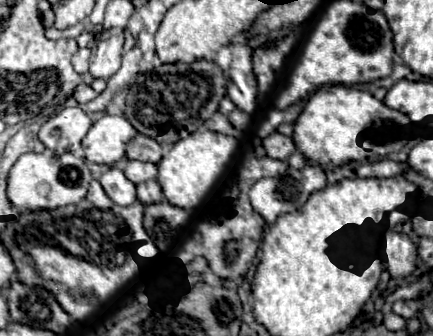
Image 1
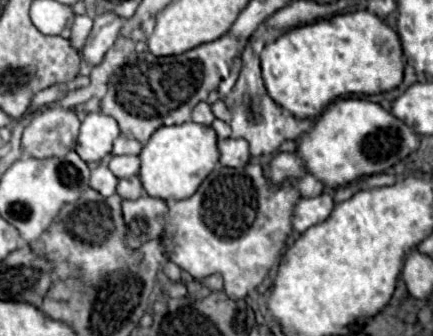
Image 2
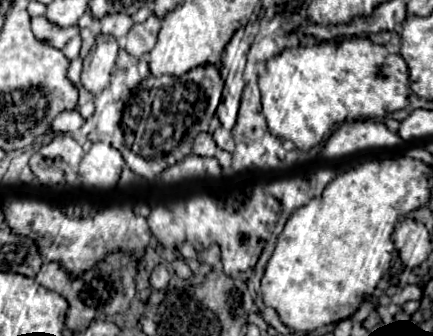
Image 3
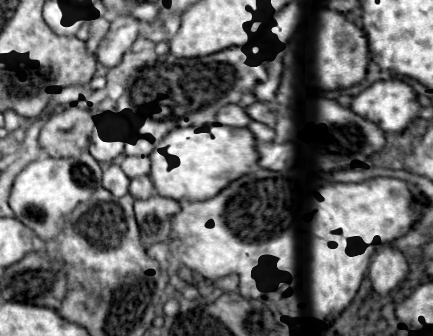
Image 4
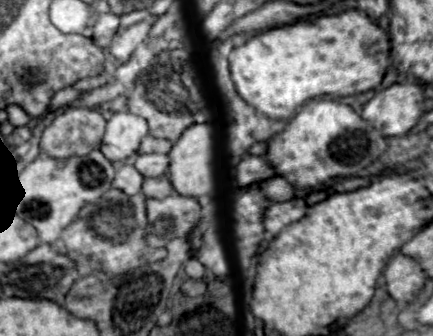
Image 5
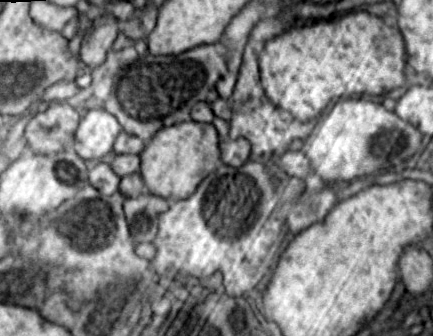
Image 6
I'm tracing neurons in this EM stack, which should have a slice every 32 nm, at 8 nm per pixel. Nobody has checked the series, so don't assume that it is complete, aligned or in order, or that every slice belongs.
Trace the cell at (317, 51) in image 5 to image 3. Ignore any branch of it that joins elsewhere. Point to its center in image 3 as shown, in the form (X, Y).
(304, 95)

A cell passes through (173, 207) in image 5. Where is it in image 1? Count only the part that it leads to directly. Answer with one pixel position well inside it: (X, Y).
(164, 220)

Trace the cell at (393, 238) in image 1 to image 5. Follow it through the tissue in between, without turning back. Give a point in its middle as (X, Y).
(405, 281)

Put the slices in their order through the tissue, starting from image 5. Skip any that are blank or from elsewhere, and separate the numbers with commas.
5, 2, 4, 6, 3, 1

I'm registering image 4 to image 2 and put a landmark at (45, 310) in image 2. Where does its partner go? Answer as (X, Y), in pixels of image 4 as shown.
(64, 312)

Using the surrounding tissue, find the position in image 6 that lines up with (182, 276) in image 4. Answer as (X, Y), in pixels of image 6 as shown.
(171, 275)

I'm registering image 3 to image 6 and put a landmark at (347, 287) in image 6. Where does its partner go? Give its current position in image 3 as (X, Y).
(345, 264)

